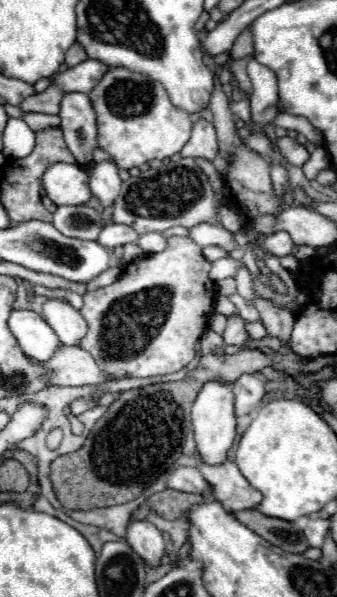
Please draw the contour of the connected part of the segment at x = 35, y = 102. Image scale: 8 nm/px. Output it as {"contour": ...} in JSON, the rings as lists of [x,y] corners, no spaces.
{"contour":[[[50,84],[42,94],[34,94],[28,100],[20,104],[24,112],[44,112],[44,114],[58,114],[60,112],[60,100],[64,98],[64,92],[60,92],[58,84]]]}

